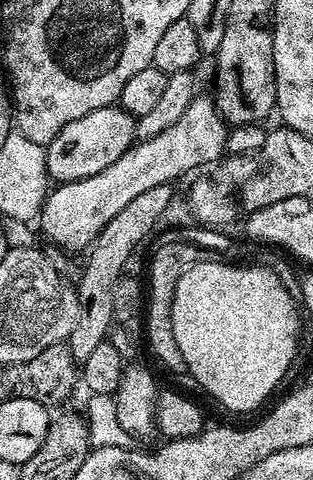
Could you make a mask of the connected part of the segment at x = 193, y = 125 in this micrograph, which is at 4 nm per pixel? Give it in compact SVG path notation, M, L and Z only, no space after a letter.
M195 96L182 117L170 128L131 146L124 152L124 156L120 156L120 160L116 160L116 164L108 164L104 172L96 172L96 176L88 176L75 182L55 185L47 193L42 213L36 219L37 225L42 225L41 237L46 237L45 241L49 245L59 246L67 252L85 251L105 225L136 196L157 186L173 183L173 178L178 178L197 166L209 167L217 163L227 153L227 133L228 123L215 99L210 96Z

